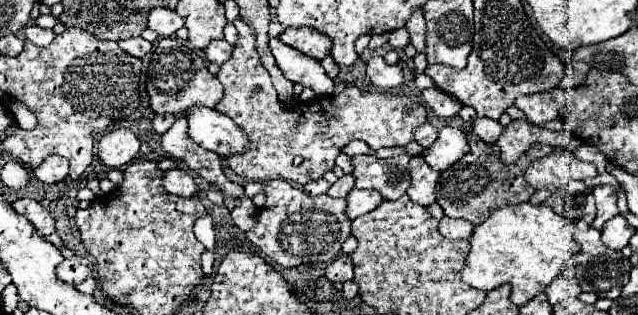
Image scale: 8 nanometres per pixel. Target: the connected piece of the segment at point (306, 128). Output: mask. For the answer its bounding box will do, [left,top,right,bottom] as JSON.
[216,16,426,184]

